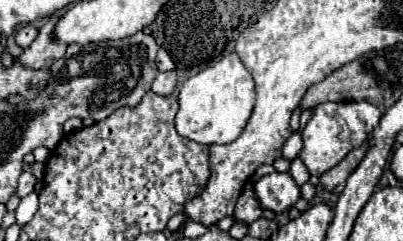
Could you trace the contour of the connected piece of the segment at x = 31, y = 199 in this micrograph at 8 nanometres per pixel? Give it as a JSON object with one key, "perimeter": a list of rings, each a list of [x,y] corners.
{"perimeter":[[[36,193],[26,195],[26,197],[20,201],[18,209],[16,209],[16,223],[18,223],[18,225],[26,225],[26,223],[34,217],[36,209],[38,209],[38,195],[36,195]]]}

